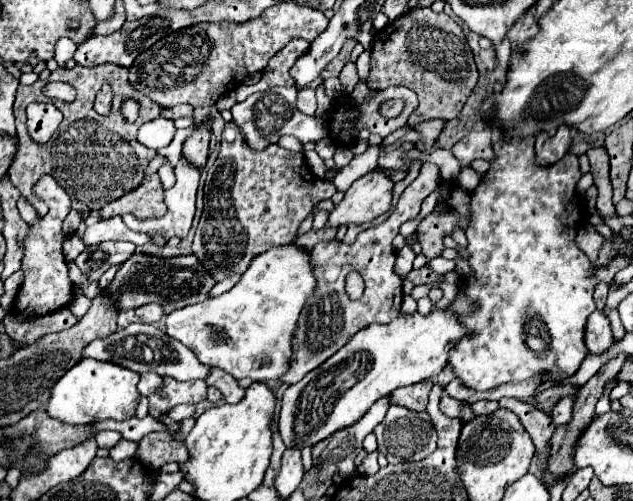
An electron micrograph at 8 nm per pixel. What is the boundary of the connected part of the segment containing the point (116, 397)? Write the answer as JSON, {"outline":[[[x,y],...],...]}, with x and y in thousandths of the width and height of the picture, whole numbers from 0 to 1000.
{"outline":[[[131,715],[87,766],[81,794],[74,802],[74,826],[106,846],[141,846],[166,834],[207,834],[213,830],[213,814],[223,798],[223,786],[216,782],[216,762],[216,743],[207,743],[188,727]]]}

